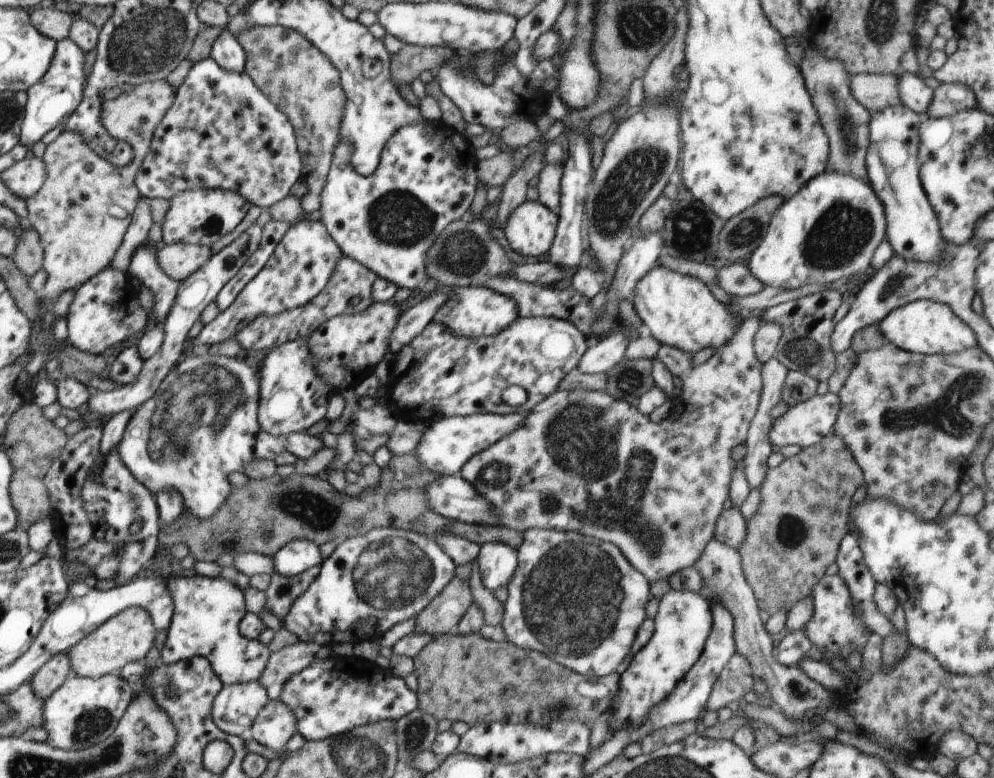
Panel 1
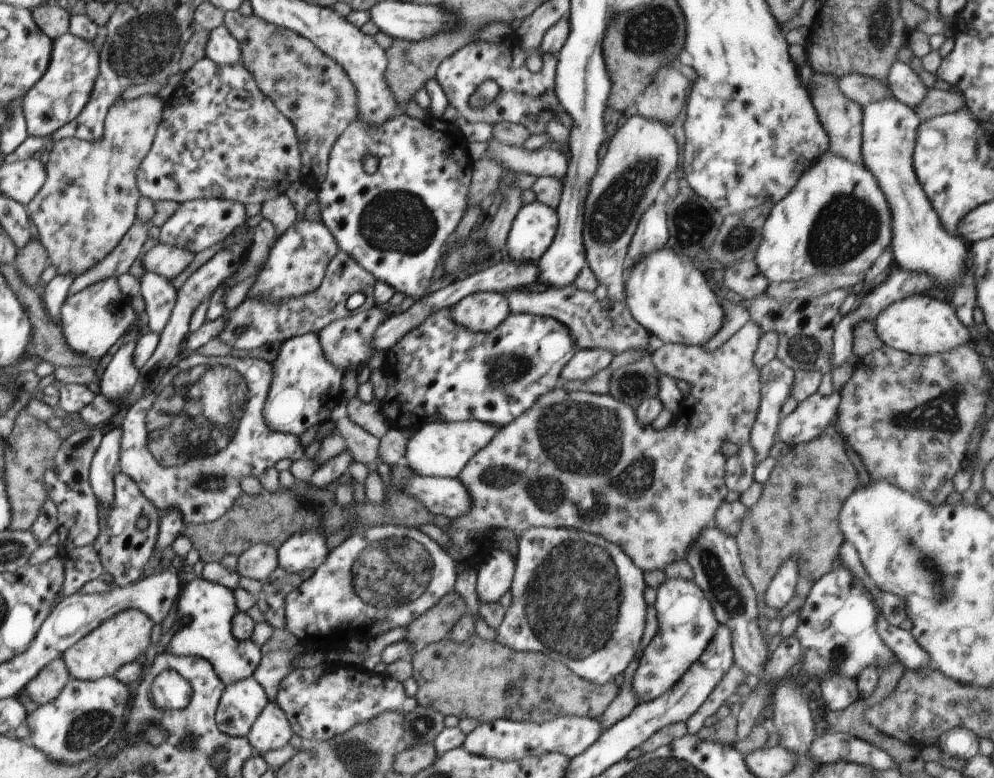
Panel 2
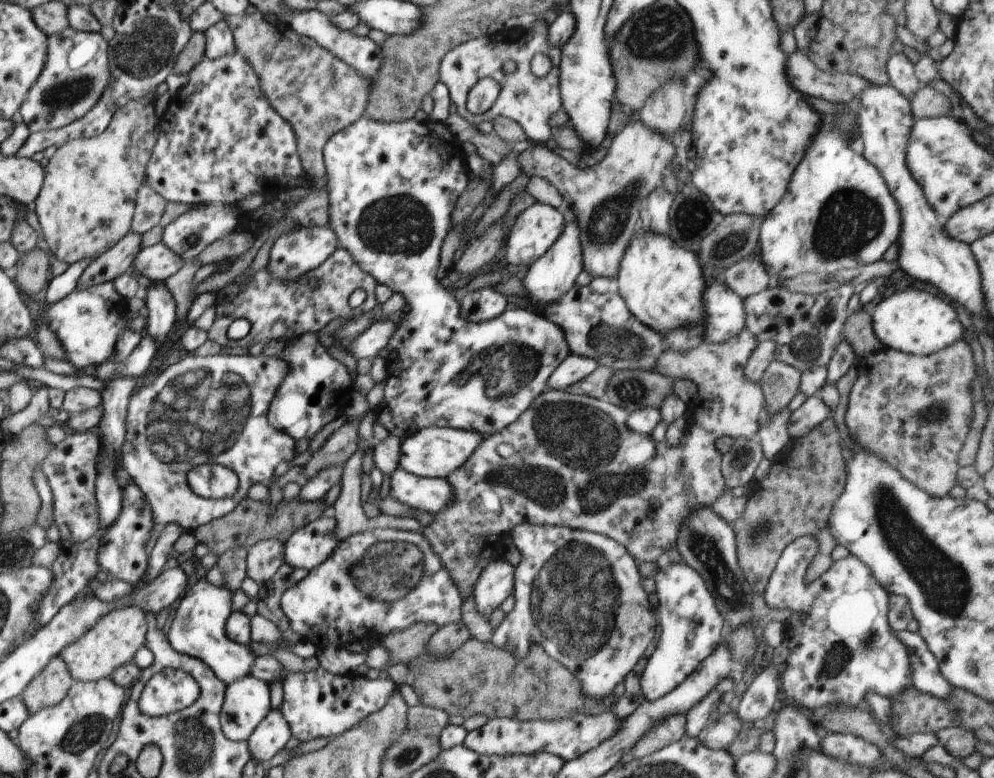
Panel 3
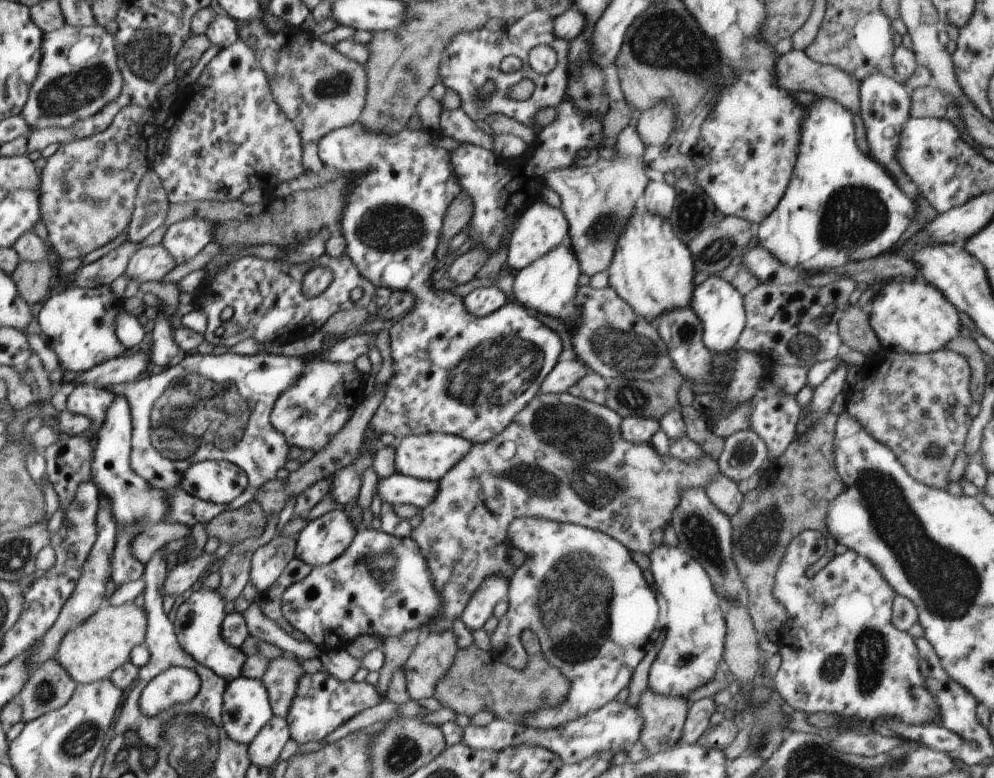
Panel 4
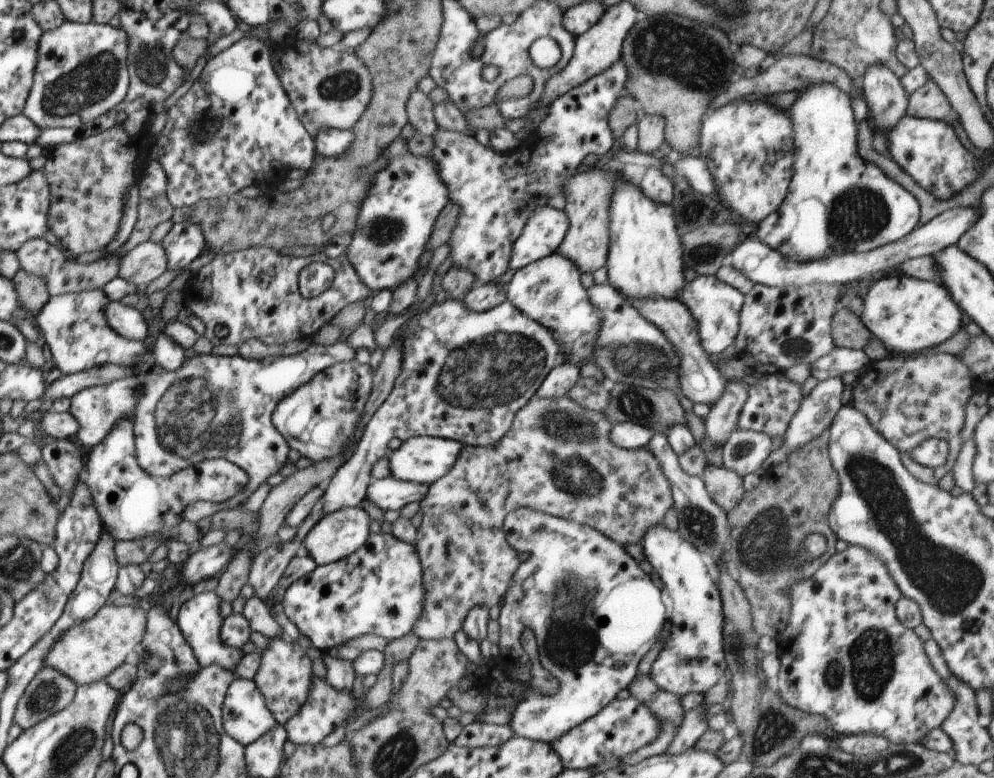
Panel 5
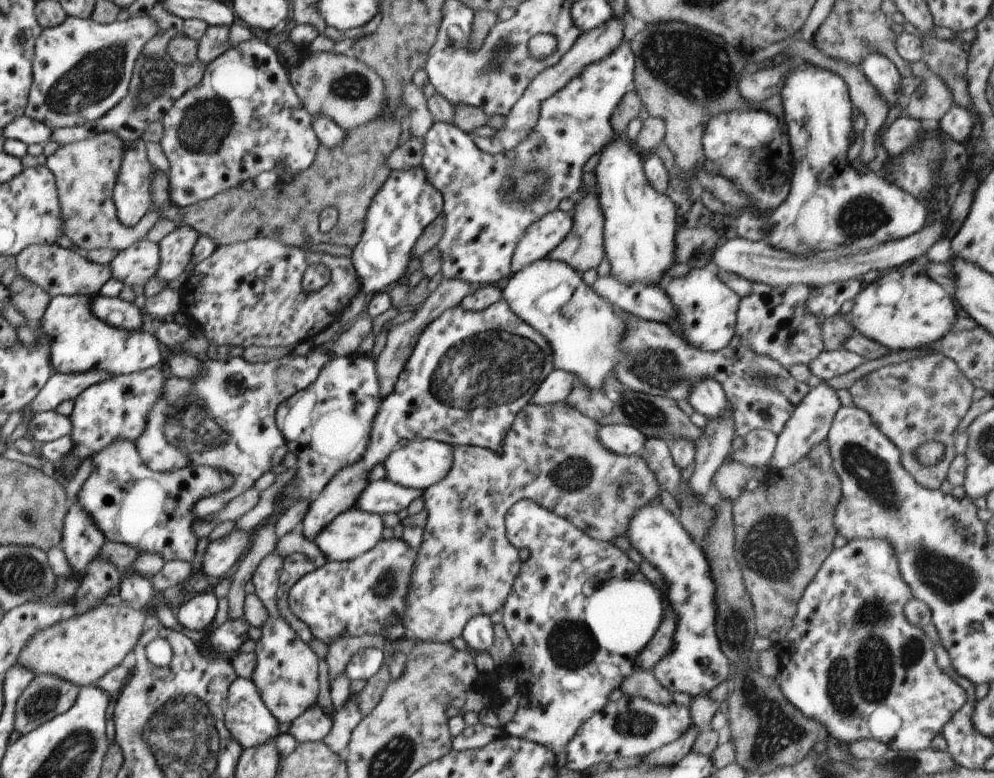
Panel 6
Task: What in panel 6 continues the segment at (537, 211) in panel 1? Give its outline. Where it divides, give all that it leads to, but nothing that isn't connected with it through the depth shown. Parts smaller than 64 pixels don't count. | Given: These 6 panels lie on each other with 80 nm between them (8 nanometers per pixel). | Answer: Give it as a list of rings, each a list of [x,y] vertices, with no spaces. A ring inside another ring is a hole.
[[[556,209],[542,215],[522,235],[514,249],[512,274],[534,261],[545,259],[572,230],[572,214]]]

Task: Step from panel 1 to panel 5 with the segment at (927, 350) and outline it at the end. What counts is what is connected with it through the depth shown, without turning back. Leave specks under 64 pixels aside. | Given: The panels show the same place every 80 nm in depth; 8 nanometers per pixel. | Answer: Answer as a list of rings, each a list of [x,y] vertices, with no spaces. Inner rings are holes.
[[[894,272],[882,280],[878,280],[872,287],[867,287],[863,291],[863,299],[864,309],[858,318],[862,320],[862,326],[866,326],[866,330],[873,337],[882,341],[889,354],[928,350],[928,348],[946,342],[957,334],[958,328],[962,328],[962,314],[942,286],[932,284],[932,282],[924,282],[924,280],[916,280],[916,278],[908,278],[900,272]]]

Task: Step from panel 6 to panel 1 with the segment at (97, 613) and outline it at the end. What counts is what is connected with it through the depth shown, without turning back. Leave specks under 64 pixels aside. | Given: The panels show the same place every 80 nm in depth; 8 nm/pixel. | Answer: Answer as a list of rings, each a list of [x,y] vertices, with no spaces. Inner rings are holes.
[[[131,606],[103,622],[96,630],[85,636],[68,650],[72,673],[100,678],[108,673],[119,674],[129,662],[143,661],[154,644],[157,635],[150,613],[140,606]]]

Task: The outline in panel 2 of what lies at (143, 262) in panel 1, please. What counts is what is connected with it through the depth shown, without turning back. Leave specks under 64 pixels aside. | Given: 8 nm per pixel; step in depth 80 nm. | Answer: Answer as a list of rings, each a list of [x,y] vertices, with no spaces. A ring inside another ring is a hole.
[[[144,271],[141,278],[142,298],[148,312],[148,330],[160,334],[174,308],[177,290],[171,280],[152,271]]]

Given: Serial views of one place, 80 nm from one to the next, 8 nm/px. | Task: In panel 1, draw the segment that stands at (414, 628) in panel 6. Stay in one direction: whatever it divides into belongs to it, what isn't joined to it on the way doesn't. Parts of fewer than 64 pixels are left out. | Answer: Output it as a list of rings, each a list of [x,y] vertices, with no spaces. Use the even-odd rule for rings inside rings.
[[[757,317],[744,320],[738,332],[730,339],[730,342],[716,350],[700,366],[692,366],[692,357],[694,355],[671,346],[661,345],[656,359],[660,359],[665,365],[669,366],[669,370],[673,370],[675,374],[682,375],[687,384],[685,396],[676,400],[671,412],[665,419],[654,422],[648,415],[643,415],[637,406],[612,398],[605,390],[556,390],[528,412],[523,425],[516,431],[470,458],[461,468],[460,476],[474,486],[480,494],[483,494],[487,501],[491,502],[493,509],[499,514],[500,526],[523,531],[544,528],[562,532],[572,531],[601,541],[608,541],[615,544],[622,551],[626,560],[636,570],[639,570],[650,583],[658,582],[658,580],[668,580],[672,574],[676,574],[676,572],[680,572],[686,567],[696,566],[706,545],[713,539],[715,524],[723,511],[724,502],[726,502],[730,494],[731,478],[737,468],[736,462],[732,459],[732,449],[738,444],[745,444],[751,420],[758,410],[761,399],[761,390],[763,389],[761,370],[763,364],[756,358],[753,347],[753,338],[760,322],[761,319]]]

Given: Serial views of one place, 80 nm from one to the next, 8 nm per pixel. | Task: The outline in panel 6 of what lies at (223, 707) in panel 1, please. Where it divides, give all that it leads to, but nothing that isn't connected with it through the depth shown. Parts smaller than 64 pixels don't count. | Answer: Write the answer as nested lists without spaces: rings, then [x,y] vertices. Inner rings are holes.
[[[237,677],[229,686],[225,700],[225,725],[243,749],[258,746],[270,739],[276,739],[276,735],[280,734],[278,731],[279,722],[262,702],[261,694],[251,678]]]

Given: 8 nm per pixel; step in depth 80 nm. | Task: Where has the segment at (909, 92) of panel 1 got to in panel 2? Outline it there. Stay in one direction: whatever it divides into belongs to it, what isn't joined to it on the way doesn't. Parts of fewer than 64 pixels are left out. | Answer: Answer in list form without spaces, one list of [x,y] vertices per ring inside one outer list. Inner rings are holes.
[[[898,60],[885,73],[885,81],[892,96],[915,111],[929,91],[910,65]]]

